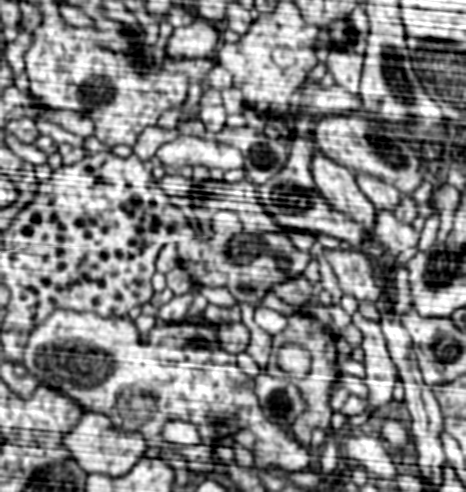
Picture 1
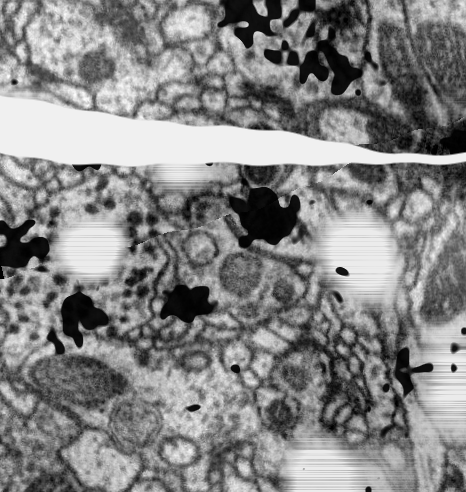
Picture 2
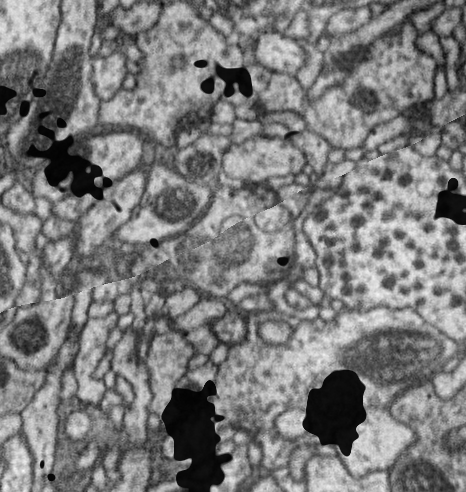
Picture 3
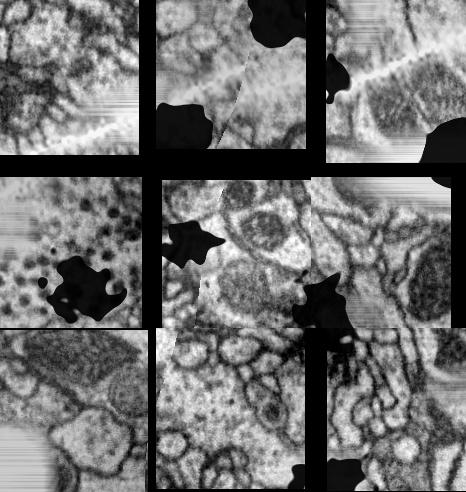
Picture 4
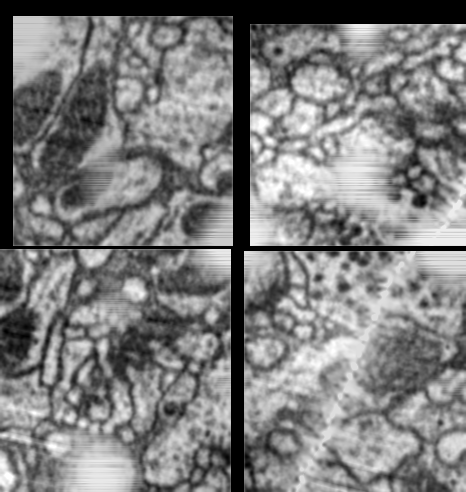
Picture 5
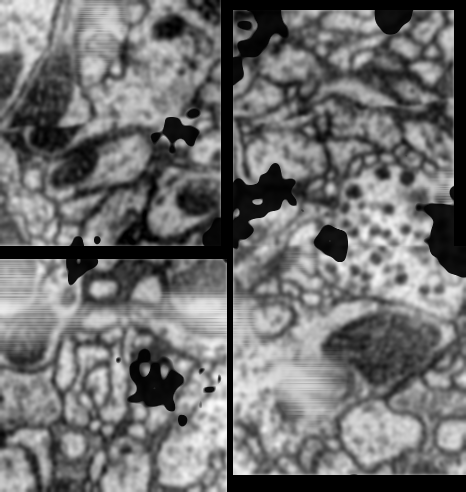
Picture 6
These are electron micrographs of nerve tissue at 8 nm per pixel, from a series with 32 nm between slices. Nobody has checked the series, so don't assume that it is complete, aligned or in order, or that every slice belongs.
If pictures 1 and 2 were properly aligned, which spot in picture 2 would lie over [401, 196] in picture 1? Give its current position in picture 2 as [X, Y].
[375, 210]

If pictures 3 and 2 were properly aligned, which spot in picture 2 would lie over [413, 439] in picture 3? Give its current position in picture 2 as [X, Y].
[56, 456]

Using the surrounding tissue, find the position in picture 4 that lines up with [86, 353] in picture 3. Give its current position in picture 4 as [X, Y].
[399, 377]

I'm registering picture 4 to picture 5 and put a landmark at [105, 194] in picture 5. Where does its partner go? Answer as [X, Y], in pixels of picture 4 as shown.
[341, 200]

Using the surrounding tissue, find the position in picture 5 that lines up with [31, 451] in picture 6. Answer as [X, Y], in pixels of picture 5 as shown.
[18, 450]

